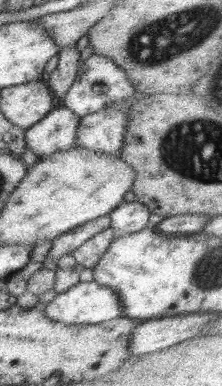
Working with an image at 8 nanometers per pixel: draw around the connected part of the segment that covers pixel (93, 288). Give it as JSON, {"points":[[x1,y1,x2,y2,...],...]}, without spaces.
{"points":[[95,281,81,282,47,303,47,318,67,325,104,323,122,316,121,301,113,289]]}

